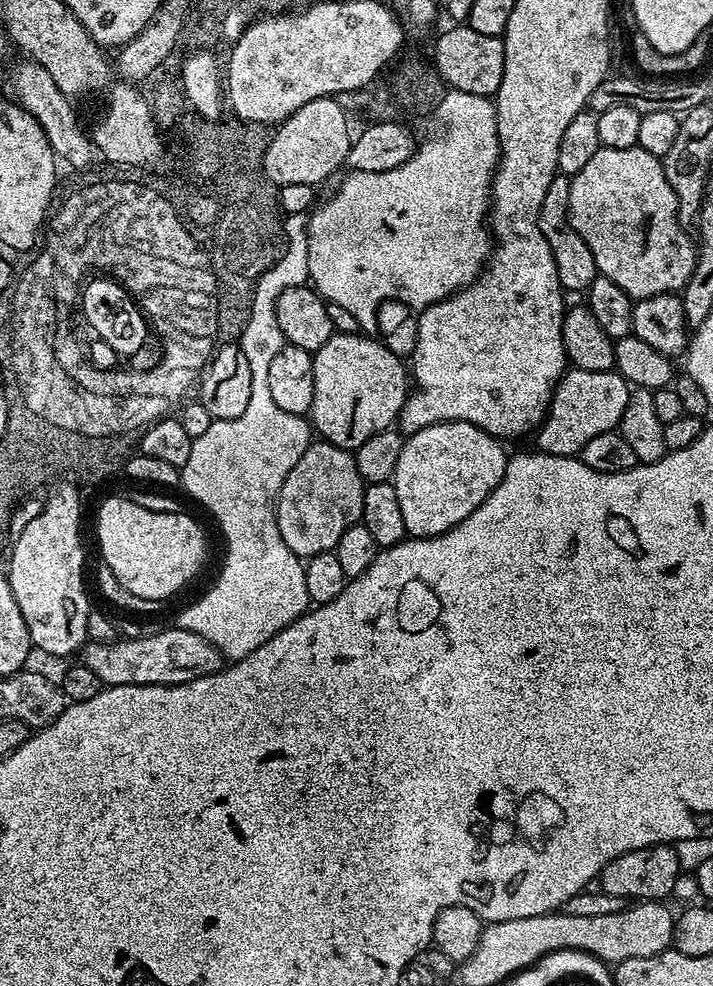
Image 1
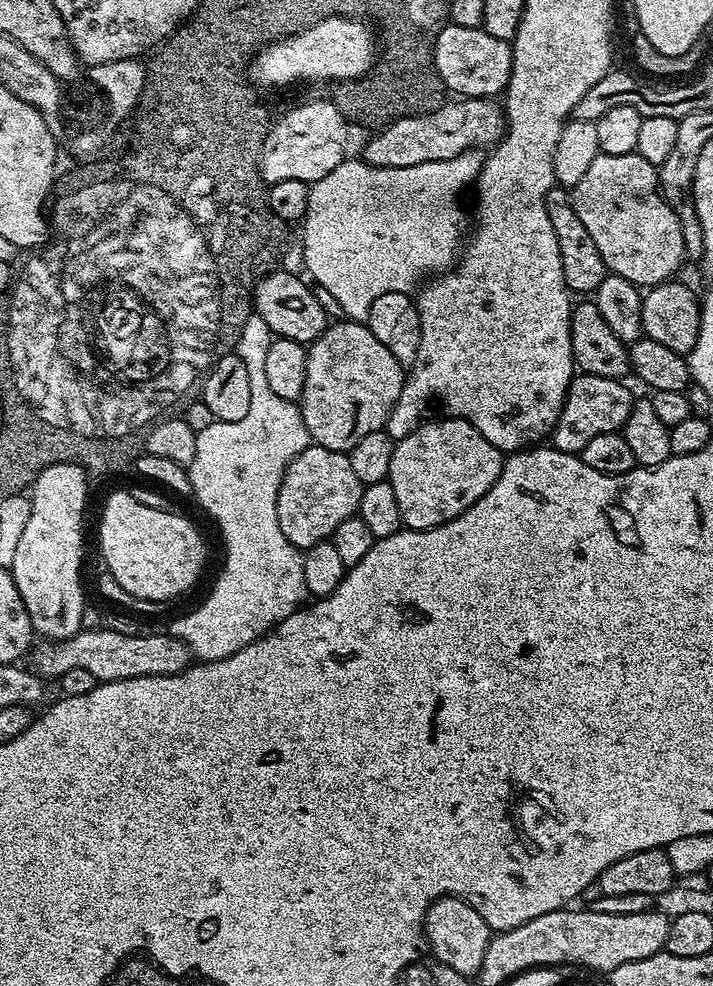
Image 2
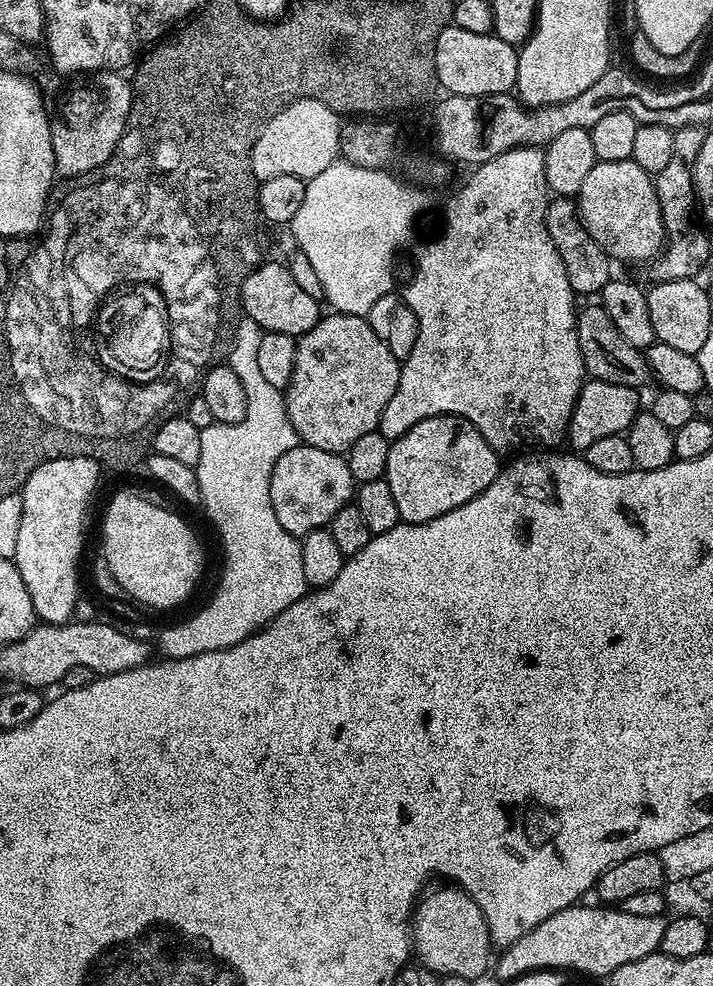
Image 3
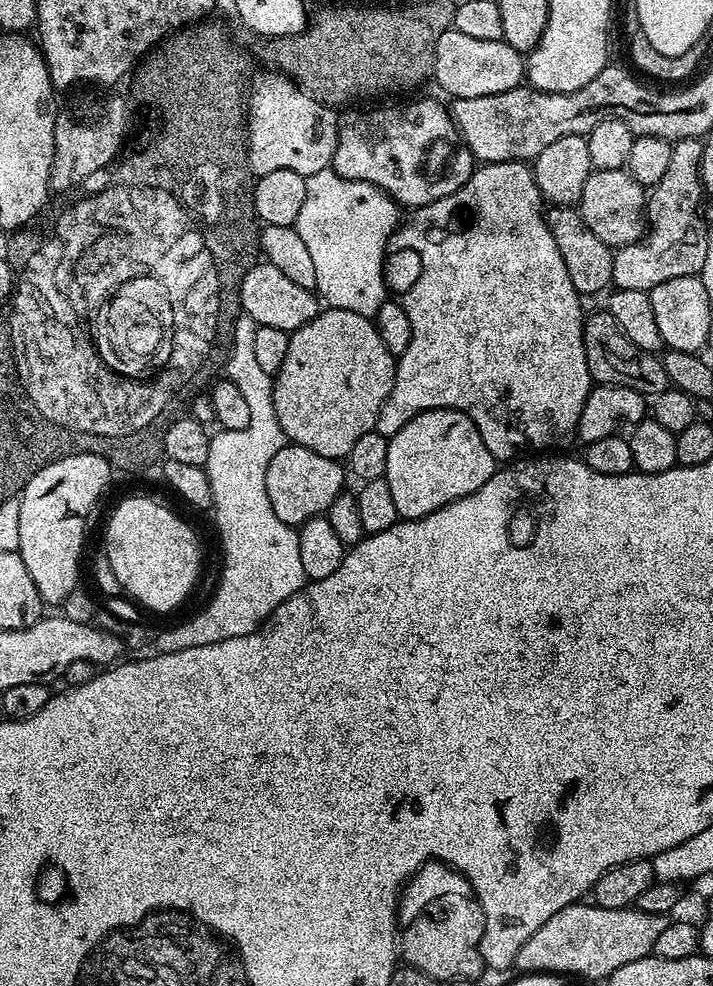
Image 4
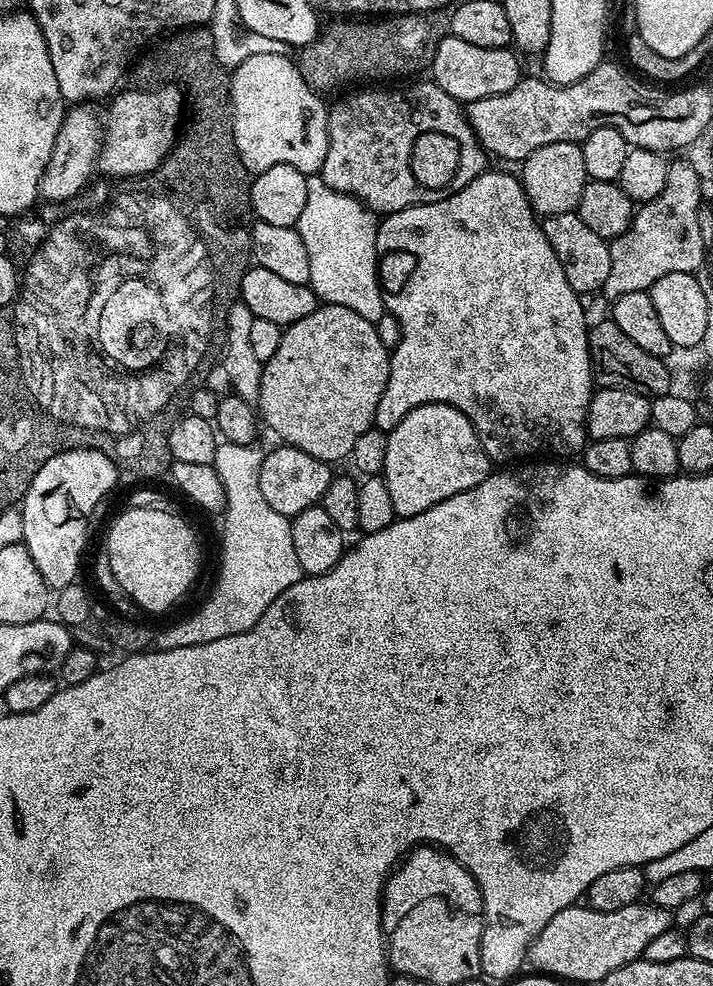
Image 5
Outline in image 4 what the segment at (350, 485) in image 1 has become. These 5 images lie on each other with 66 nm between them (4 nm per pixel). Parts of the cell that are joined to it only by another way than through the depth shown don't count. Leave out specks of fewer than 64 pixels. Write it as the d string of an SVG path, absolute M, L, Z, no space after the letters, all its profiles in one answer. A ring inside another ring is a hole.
M288 442L270 458L270 466L266 466L266 498L270 498L270 506L274 506L274 514L278 514L282 522L299 526L327 513L330 502L345 491L344 476L346 468L341 461L322 458L322 454L306 450L306 446Z

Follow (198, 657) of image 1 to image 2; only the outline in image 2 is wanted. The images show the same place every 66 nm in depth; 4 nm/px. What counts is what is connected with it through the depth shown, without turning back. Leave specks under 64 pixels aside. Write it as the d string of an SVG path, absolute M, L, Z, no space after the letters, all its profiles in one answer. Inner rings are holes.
M101 626L94 629L81 630L65 640L41 643L41 648L35 649L36 665L35 671L41 677L59 678L66 674L66 670L87 670L89 674L94 674L98 682L105 680L125 680L126 678L142 678L143 676L165 676L166 674L178 674L184 671L193 663L194 657L189 648L178 638L154 631L152 634L137 634L137 636L127 636L124 632L115 632L112 628Z

